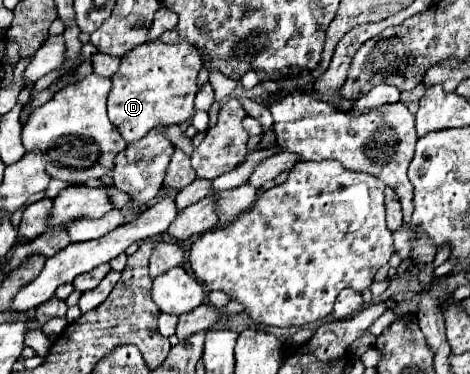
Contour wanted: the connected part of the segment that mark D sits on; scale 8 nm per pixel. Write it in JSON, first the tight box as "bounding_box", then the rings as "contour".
{"bounding_box":[108,40,202,142],"contour":[[[152,40],[136,46],[120,60],[120,68],[112,74],[112,90],[108,94],[108,118],[120,130],[126,142],[144,138],[160,124],[182,124],[194,116],[194,96],[198,92],[196,78],[202,68],[198,50],[188,44],[164,44]]]}

